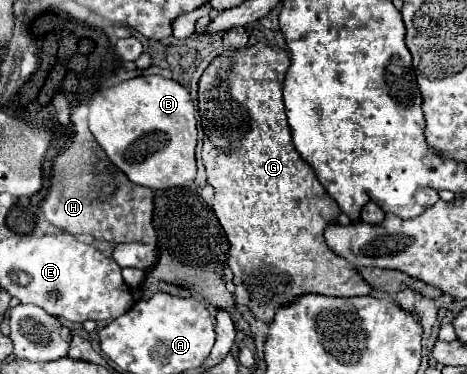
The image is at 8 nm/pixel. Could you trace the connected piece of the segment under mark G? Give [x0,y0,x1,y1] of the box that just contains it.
[199,44,373,324]

